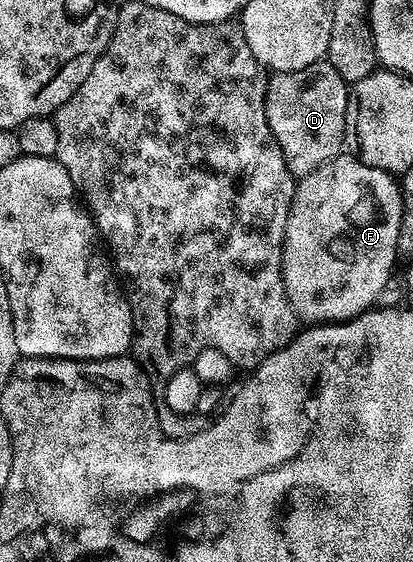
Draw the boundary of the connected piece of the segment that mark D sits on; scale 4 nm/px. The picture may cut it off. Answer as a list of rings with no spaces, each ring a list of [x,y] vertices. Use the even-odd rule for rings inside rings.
[[[327,59],[314,63],[302,71],[272,73],[269,76],[266,91],[266,119],[270,123],[270,131],[274,139],[278,139],[278,147],[282,147],[282,155],[293,177],[302,178],[310,171],[322,167],[322,163],[341,156],[345,148],[344,124],[349,92],[349,82],[344,81],[342,75],[338,75],[338,71],[334,71],[334,67]]]

